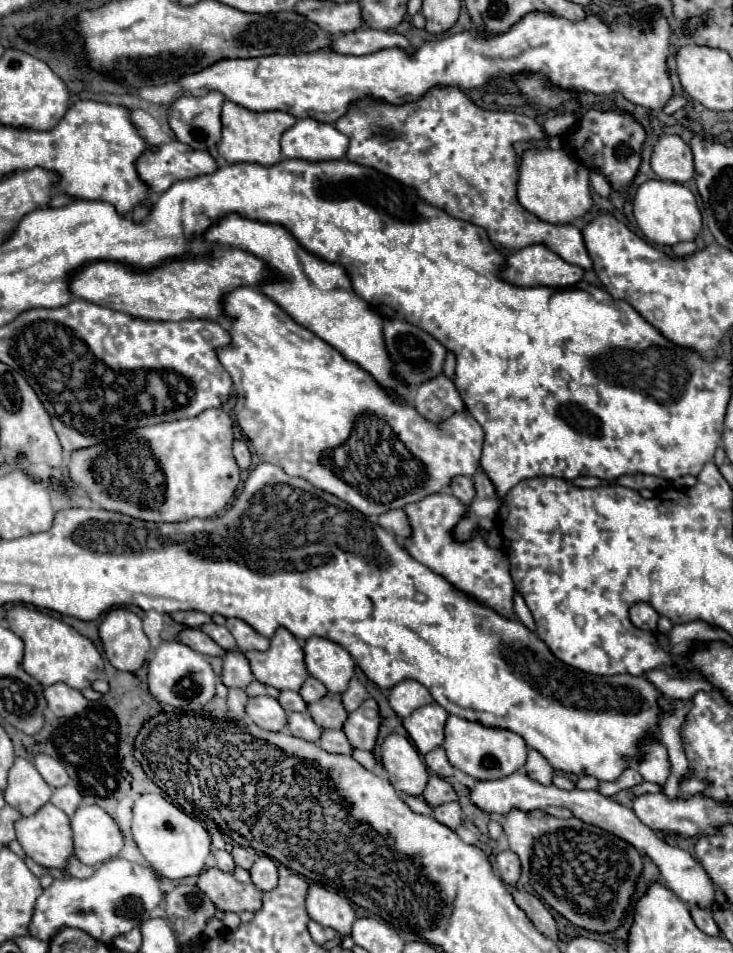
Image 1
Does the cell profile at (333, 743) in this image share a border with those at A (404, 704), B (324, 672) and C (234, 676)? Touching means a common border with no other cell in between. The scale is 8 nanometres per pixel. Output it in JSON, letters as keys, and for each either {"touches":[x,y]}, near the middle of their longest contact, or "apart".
{"A":"apart","B":"apart","C":"apart"}

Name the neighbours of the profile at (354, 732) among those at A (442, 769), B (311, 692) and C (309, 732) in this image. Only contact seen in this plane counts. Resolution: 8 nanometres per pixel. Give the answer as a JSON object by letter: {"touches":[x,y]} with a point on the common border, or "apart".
{"A":"apart","B":"apart","C":"apart"}

